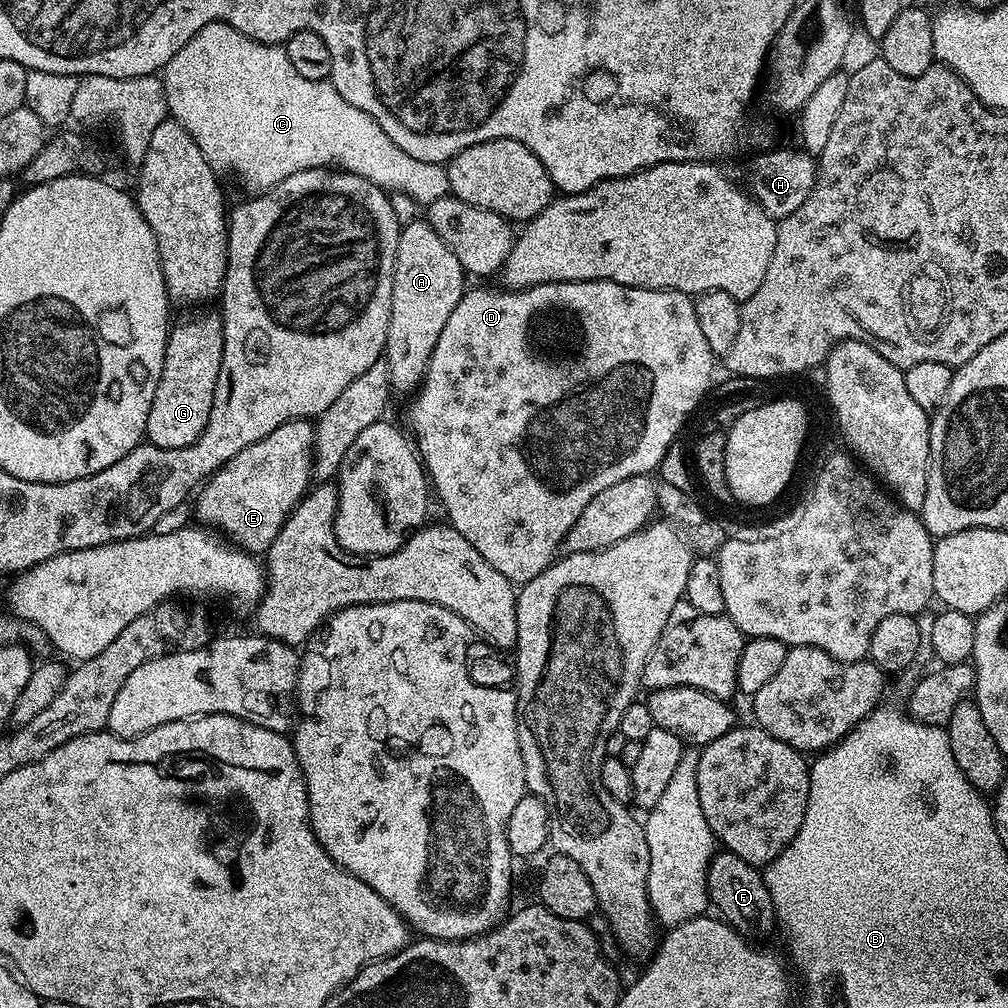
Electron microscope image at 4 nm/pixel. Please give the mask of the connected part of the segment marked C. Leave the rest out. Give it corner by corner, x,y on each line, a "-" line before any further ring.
207,24
202,26
202,30
198,30
194,34
194,38
190,38
190,42
186,42
186,46
182,46
182,50
178,50
178,54
174,54
174,58
170,58
168,65
162,69
162,79
167,115
178,121
186,130
186,134
190,134
190,138
194,138
194,142
198,142
198,150
202,150
202,158
206,158
206,162
213,172
217,174
237,172
250,187
256,188
252,190
275,188
286,178
290,178
302,170
331,166
333,169
353,172
356,176
366,178
389,193
401,192
406,194
410,198
414,198
414,202
418,206
433,204
438,202
438,198
449,195
448,170
445,165
435,164
434,162
418,162
414,158
410,158
410,154
403,152
389,138
386,130
382,130
382,126
378,126
378,122
374,122
374,118
370,118
370,114
366,114
358,106
350,106
350,102
346,102
346,98
342,98
342,94
338,94
338,90
331,82
302,78
302,74
298,74
298,70
294,70
294,66
290,66
290,58
286,58
283,47
279,44
260,44
257,40
246,38
228,24

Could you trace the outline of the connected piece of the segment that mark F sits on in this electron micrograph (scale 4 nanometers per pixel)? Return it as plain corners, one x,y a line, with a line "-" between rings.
720,850
715,853
708,867
708,899
711,907
741,934
768,932
774,925
774,913
770,890
766,886
761,869
748,865
738,855

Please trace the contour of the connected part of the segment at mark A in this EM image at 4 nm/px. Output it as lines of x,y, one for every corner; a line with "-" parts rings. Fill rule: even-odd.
417,218
401,227
394,266
390,330
383,355
397,393
411,393
423,381
428,360
434,354
434,346
438,346
438,334
442,334
450,314
454,314
454,306
464,297
464,280
466,273
458,258
454,258
450,246
438,238
427,219

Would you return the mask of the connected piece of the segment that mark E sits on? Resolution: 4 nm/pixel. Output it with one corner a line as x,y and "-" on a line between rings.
311,419
291,420
278,426
278,430
270,430
266,438
234,454
228,464
208,477
195,497
195,515
197,512
205,525
224,533
245,551
267,553
289,514
309,491
315,442
316,429

